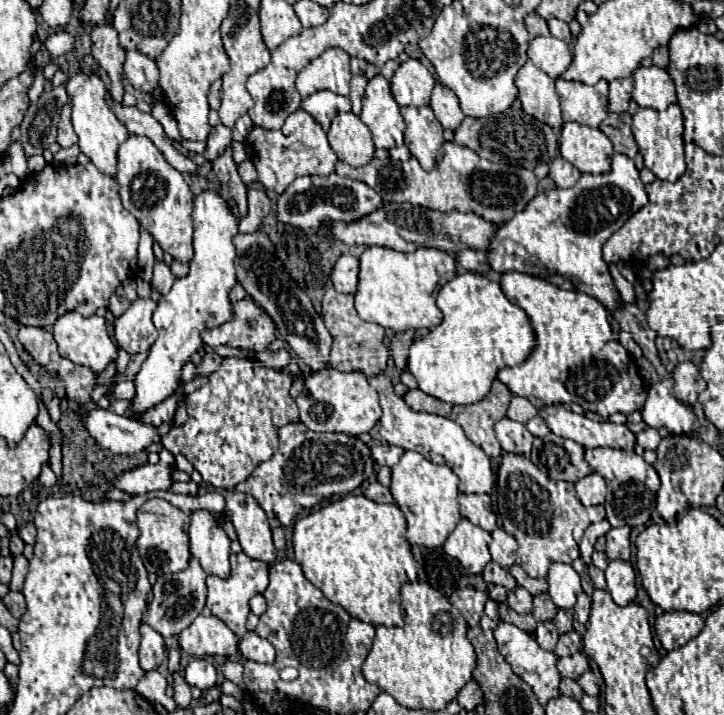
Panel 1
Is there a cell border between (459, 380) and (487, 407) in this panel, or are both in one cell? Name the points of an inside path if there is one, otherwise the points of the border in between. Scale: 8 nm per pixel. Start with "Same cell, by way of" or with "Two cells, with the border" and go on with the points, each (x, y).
Two cells, with the border (419, 388), (426, 394), (432, 395), (445, 403), (472, 405), (481, 401), (489, 393), (493, 381), (497, 378)

